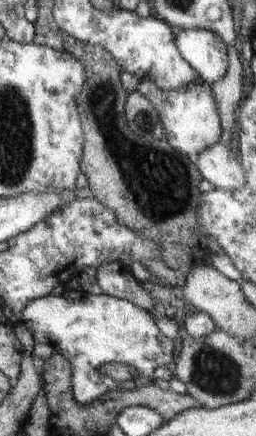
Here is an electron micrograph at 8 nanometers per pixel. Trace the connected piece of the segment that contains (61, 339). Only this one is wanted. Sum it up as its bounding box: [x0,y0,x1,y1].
[19,287,178,406]

